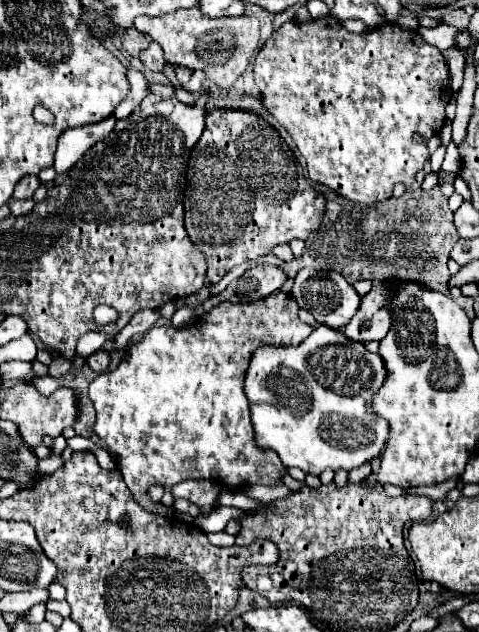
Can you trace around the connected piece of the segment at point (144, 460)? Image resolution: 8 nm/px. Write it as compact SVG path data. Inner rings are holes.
M281 291L271 293L269 297L265 297L265 301L257 301L257 303L251 303L251 305L221 303L213 311L205 313L201 317L201 321L195 321L193 325L187 325L187 327L153 327L151 331L145 333L145 337L139 343L133 343L127 349L127 357L117 365L115 371L111 371L107 375L99 375L99 377L93 379L93 383L89 385L89 399L93 401L93 407L97 411L95 433L105 441L105 445L115 455L117 467L119 467L127 487L131 489L133 497L137 497L139 505L145 505L155 515L171 516L168 508L164 505L151 503L151 499L147 497L147 487L149 485L171 487L177 481L185 481L185 479L215 479L215 481L225 481L225 485L239 487L239 489L245 487L245 485L255 485L255 483L261 483L261 485L279 485L281 483L281 475L285 473L285 467L281 465L279 457L275 453L261 453L261 449L257 449L257 445L253 445L253 427L251 427L249 403L245 401L245 391L241 389L241 373L245 373L245 365L249 363L249 353L253 349L257 349L257 345L299 345L303 339L309 337L313 327L303 323L299 319L297 311L299 311L299 307L291 299L291 295L281 293Z

